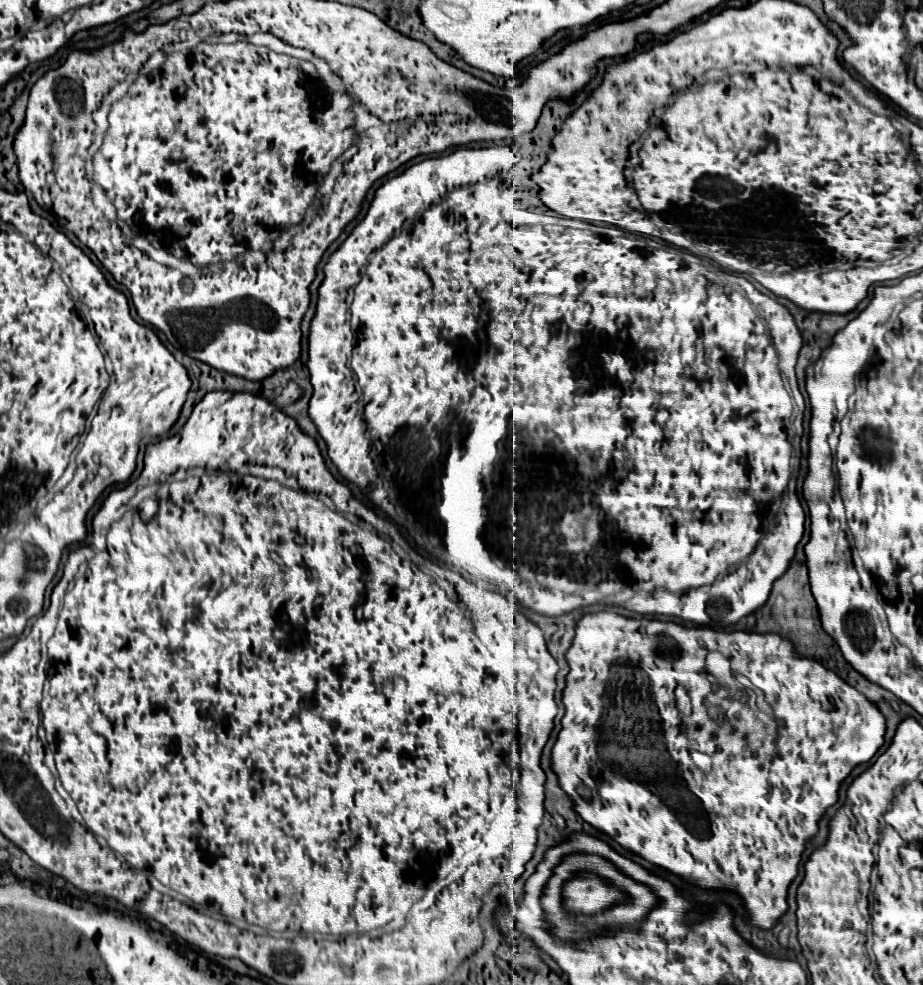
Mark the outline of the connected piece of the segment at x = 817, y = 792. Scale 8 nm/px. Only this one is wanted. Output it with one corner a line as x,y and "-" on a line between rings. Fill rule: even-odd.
600,611
600,613
588,613
588,615
584,615
584,617
582,617
582,619
580,619
580,621
578,621
578,625
576,625
576,637
574,637
574,641
572,641
572,647
570,647
570,649
568,649
568,653
566,653
566,659
568,659
568,663
570,663
570,673
568,673
568,677
566,677
566,693
564,693
564,697
562,697
562,703
566,703
566,705
564,705
564,707
566,707
566,715
564,715
564,719
562,719
562,729
560,729
560,733
558,733
558,741
556,741
556,745
554,745
554,749
552,749
552,769
554,769
554,771
556,771
556,775
558,775
558,779
560,779
560,785
562,785
562,789
564,789
564,791
566,791
566,793
568,793
568,795
570,795
570,799
572,799
572,801
574,801
574,809
576,809
576,813
578,813
578,815
580,815
580,817
582,817
582,819
584,819
584,821
588,821
588,823
590,823
590,825
592,825
592,827
596,827
596,829
598,829
598,831
602,831
602,833
606,833
606,835
610,835
610,837
614,837
614,839
616,839
616,841
618,841
618,843
620,843
620,845
622,845
622,847
624,847
624,849
630,849
630,851
634,851
634,853
638,853
638,855
640,855
640,857
644,857
644,859
646,859
646,861
650,861
650,863
654,863
654,865
658,865
658,867
664,867
664,869
668,869
668,871
672,871
672,873
676,873
676,875
680,875
680,877
682,877
682,879
686,879
686,881
690,881
690,883
696,883
696,885
700,885
700,887
708,887
708,889
732,889
732,891
736,891
736,893
740,893
740,895
742,895
742,899
744,899
744,905
746,905
746,909
748,909
748,911
750,911
750,921
752,921
752,925
756,925
756,927
762,927
762,929
770,929
770,927
774,927
774,923
776,923
776,921
778,921
778,917
780,917
780,915
782,915
782,913
784,913
784,911
786,911
786,909
788,909
788,905
786,905
786,893
788,893
788,885
790,885
790,881
792,881
792,879
794,879
794,877
796,877
796,873
798,873
798,863
800,863
800,855
802,855
802,851
804,851
804,845
806,845
806,841
808,841
808,839
810,839
810,837
812,837
812,835
814,835
814,833
816,833
816,831
818,831
818,819
820,819
820,817
822,817
822,813
824,813
824,811
826,811
826,809
828,809
828,807
832,807
832,805
834,805
834,803
836,803
836,801
838,801
838,789
840,789
840,783
842,783
842,781
844,781
844,779
846,779
846,777
848,777
848,773
850,773
850,771
852,771
852,769
854,769
854,767
856,767
856,765
860,765
860,763
864,763
864,761
870,761
870,759
872,759
872,757
874,757
874,753
876,753
876,751
878,751
878,749
880,749
880,745
882,745
882,743
884,743
884,729
886,729
886,725
884,725
884,717
882,717
882,713
880,713
880,711
878,711
878,707
876,707
876,705
874,705
874,703
872,703
872,701
868,701
868,699
866,699
866,697
864,697
864,695
862,695
862,693
858,693
858,691
856,691
856,689
854,689
854,687
850,687
850,685
848,685
848,683
846,683
846,681
844,681
844,679
840,679
840,677
838,677
838,675
836,675
836,673
834,673
834,671
830,671
830,669
826,669
826,667
824,667
824,665
820,665
820,663
818,663
818,661
814,661
814,659
806,659
806,657
798,657
798,655
796,655
796,653
794,653
794,649
792,649
792,645
790,645
790,643
788,643
788,639
782,639
782,637
780,637
780,635
776,635
776,633
766,633
766,635
762,635
762,633
746,633
746,631
742,631
742,630
733,630
733,631
730,631
730,632
726,632
726,631
716,631
716,630
713,630
713,629
711,629
711,628
708,628
708,627
697,627
697,628
688,628
688,627
682,627
682,625
678,625
678,623
672,623
672,621
656,621
656,619
628,619
628,617
622,617
622,615
616,615
616,613
610,613
610,611
-
704,670
706,670
706,671
707,671
707,672
708,672
708,673
710,673
710,671
718,671
718,679
727,679
727,677
722,677
722,678
721,678
721,677
720,677
720,675
724,675
724,676
725,676
725,675
726,675
726,676
728,676
728,675
729,675
729,677
730,677
730,673
731,673
731,676
732,676
732,675
733,675
733,671
734,671
734,673
736,673
736,675
740,675
740,677
746,677
746,679
748,679
748,681
750,681
750,683
752,683
752,685
754,685
754,687
756,687
756,689
760,689
760,691
762,691
762,693
764,693
764,697
766,697
766,701
768,701
768,705
770,705
770,707
772,707
772,711
774,711
774,715
772,715
772,719
774,719
774,726
773,726
773,725
771,725
771,724
769,724
769,725
770,725
770,727
766,727
766,725
764,725
764,723
762,723
762,719
763,719
763,718
762,718
762,716
755,716
755,719
754,719
754,722
752,722
752,712
754,712
754,713
755,713
755,712
756,712
756,711
750,711
750,706
751,706
751,705
750,705
750,704
751,704
751,703
750,703
750,701
749,701
749,700
751,700
751,701
752,701
752,700
755,700
755,701
756,701
756,699
757,699
757,696
744,696
744,697
741,697
741,698
737,698
737,697
735,697
735,696
731,696
731,697
732,697
732,698
736,698
736,700
737,700
737,703
738,703
738,704
741,704
741,708
742,708
742,711
740,711
740,715
742,715
742,713
744,713
744,715
746,715
746,719
748,719
748,723
752,723
752,727
754,727
754,725
756,725
756,729
758,729
758,727
762,727
762,731
764,731
764,729
766,729
766,731
768,731
768,737
766,737
766,739
770,739
770,741
772,741
772,743
768,743
768,745
766,745
766,749
768,749
768,753
772,753
772,757
766,757
766,759
764,759
764,760
766,760
766,761
770,761
770,767
764,767
764,771
766,771
766,773
762,773
762,775
760,775
760,777
758,777
758,773
756,773
756,775
754,775
754,777
752,777
752,779
748,779
748,777
746,777
746,773
740,773
740,771
736,771
736,769
734,769
734,765
732,765
732,763
728,763
728,765
722,765
722,767
714,767
714,769
712,769
712,771
710,771
710,773
704,773
704,771
700,771
700,769
698,769
698,767
696,767
696,765
694,765
694,763
692,763
692,759
690,759
690,753
688,753
688,749
686,749
686,747
676,747
676,723
678,723
678,721
676,721
676,717
682,717
682,715
680,715
680,711
678,711
678,709
676,709
676,699
674,699
674,689
676,689
676,685
678,685
678,683
682,683
682,685
684,685
684,687
688,687
688,691
692,691
692,695
694,695
694,689
698,689
698,687
700,687
700,683
704,683
704,679
702,679
702,675
700,675
700,672
701,672
701,671
704,671

